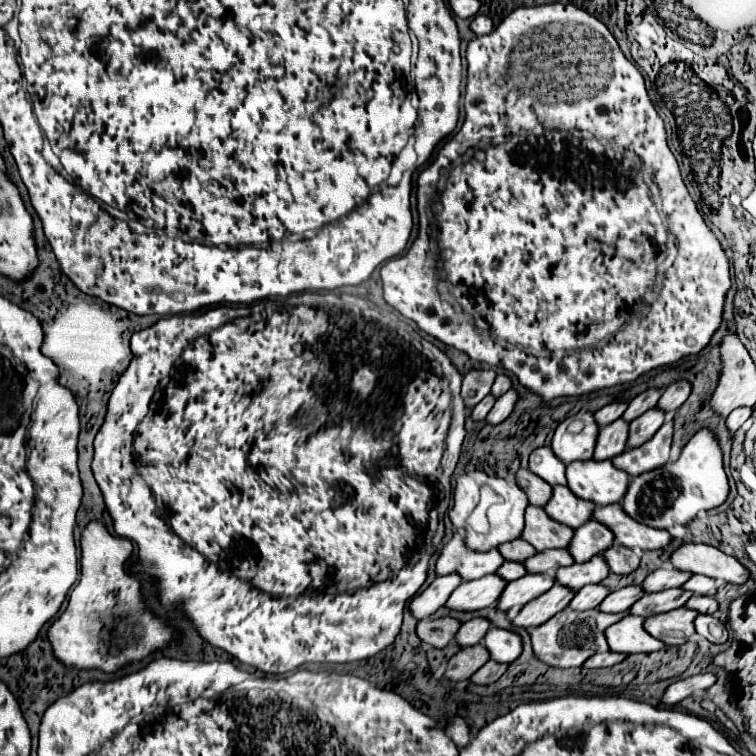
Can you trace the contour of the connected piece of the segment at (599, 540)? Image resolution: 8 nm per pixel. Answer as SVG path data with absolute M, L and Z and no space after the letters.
M590 519L574 531L574 537L568 545L568 551L572 553L574 561L582 563L582 561L588 561L596 553L606 551L612 543L614 543L612 531L604 523Z

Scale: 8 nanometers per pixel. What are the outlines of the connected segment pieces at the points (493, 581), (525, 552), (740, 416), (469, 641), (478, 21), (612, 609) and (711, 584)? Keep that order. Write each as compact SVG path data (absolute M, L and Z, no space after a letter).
M496 573L484 575L476 581L464 581L452 591L450 599L446 601L446 607L458 609L458 611L484 609L498 601L504 587L506 587L506 581L500 579Z
M522 537L506 541L506 543L498 545L498 549L500 549L502 557L508 561L524 561L536 553L536 549L532 545L528 545L528 541L524 541Z
M740 407L740 409L734 409L734 411L728 415L728 419L726 419L728 429L730 429L732 433L738 431L750 415L752 415L752 407Z
M472 617L470 621L462 623L462 627L456 633L456 641L460 647L468 647L468 645L476 645L482 641L482 637L486 635L490 627L490 621L484 617Z
M478 15L474 21L472 21L472 31L476 33L476 35L486 35L486 33L490 33L492 29L494 29L494 25L492 25L492 19L488 17L488 15Z
M626 585L618 591L612 591L602 603L600 609L608 611L608 613L618 613L618 611L626 611L630 609L640 597L644 595L642 585Z
M692 575L682 587L692 591L694 595L710 595L712 597L718 591L718 581L712 577L706 577L706 575Z

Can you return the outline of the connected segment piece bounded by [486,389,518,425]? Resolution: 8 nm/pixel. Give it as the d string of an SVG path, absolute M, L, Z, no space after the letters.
M510 389L510 391L508 391L508 393L504 393L502 397L498 397L496 407L492 407L492 411L488 413L486 421L488 421L488 423L492 423L492 425L502 423L502 421L504 421L504 419L514 411L516 401L518 401L518 391L516 391L516 389Z

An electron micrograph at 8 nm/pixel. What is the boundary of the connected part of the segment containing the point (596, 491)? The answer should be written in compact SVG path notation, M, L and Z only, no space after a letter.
M610 459L572 461L566 469L566 479L576 495L594 501L596 505L620 501L630 483L630 475L624 469L618 469Z

